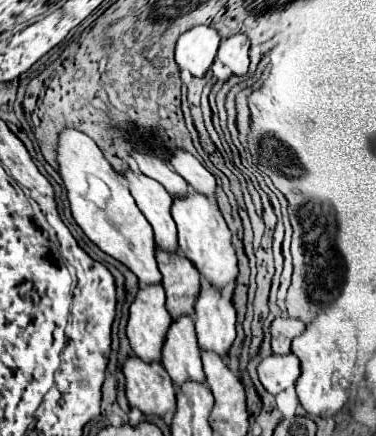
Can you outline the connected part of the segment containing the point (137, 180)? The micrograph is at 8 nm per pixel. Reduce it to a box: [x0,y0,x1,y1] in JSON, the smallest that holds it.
[123,170,177,252]

